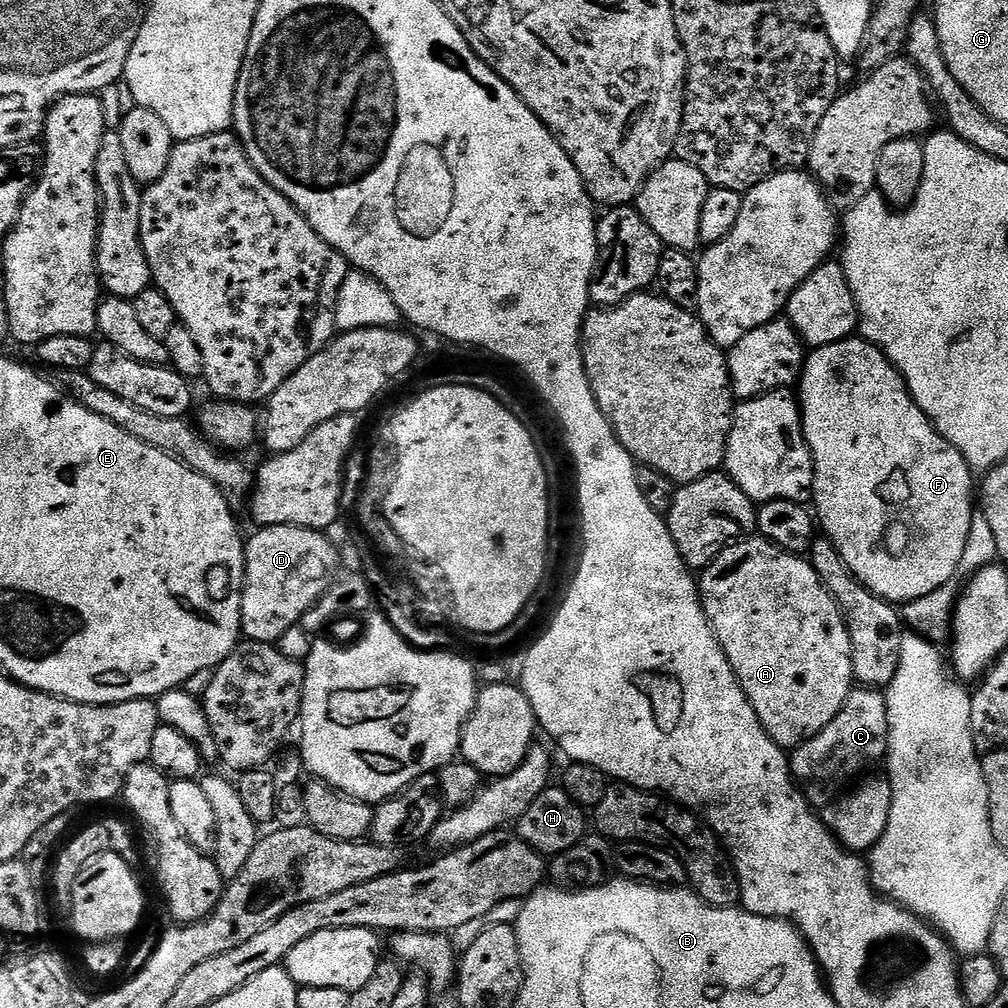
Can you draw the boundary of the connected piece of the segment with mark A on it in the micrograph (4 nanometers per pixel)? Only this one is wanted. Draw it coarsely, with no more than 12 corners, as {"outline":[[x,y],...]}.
{"outline":[[756,534],[699,573],[766,734],[795,750],[854,690],[803,555]]}

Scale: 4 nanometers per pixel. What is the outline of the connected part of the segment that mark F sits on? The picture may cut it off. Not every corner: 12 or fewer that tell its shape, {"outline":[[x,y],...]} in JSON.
{"outline":[[875,344],[807,353],[823,535],[875,596],[949,587],[973,469]]}

